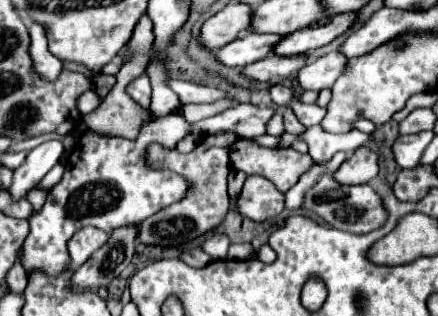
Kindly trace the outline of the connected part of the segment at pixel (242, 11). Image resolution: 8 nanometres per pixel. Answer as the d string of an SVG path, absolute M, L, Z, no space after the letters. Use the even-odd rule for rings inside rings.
M228 3L222 11L210 17L202 27L202 45L208 49L220 49L228 45L232 39L238 39L248 31L248 23L252 19L254 7L246 3Z

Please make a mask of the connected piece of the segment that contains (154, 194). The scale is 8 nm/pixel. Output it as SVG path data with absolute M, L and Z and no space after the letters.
M252 103L236 105L220 115L202 119L198 123L188 123L182 115L158 117L144 125L140 135L130 141L122 137L100 137L88 131L80 137L78 145L66 159L66 169L56 187L48 191L44 207L28 217L30 233L22 245L22 267L26 273L44 271L46 275L62 275L72 267L68 255L68 241L82 227L96 227L106 233L120 229L124 225L138 225L140 221L152 217L162 207L178 203L188 195L188 179L172 171L154 171L144 161L144 149L150 143L160 143L174 149L180 139L188 133L210 135L218 131L234 131L240 137L260 137L266 135L268 119L272 119L272 107L258 107Z

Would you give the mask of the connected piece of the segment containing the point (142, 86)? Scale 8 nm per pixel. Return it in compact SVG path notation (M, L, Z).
M142 73L142 75L136 77L134 81L130 81L128 87L126 87L126 93L128 93L138 105L148 107L148 103L150 103L150 81L148 81L148 77Z

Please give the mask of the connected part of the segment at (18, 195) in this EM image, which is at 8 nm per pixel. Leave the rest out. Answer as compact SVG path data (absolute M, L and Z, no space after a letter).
M50 141L34 147L28 153L24 165L20 165L14 171L14 183L12 187L8 187L12 199L14 201L24 199L26 193L32 187L36 187L40 179L44 179L44 175L62 159L62 155L64 155L64 145L58 141Z

